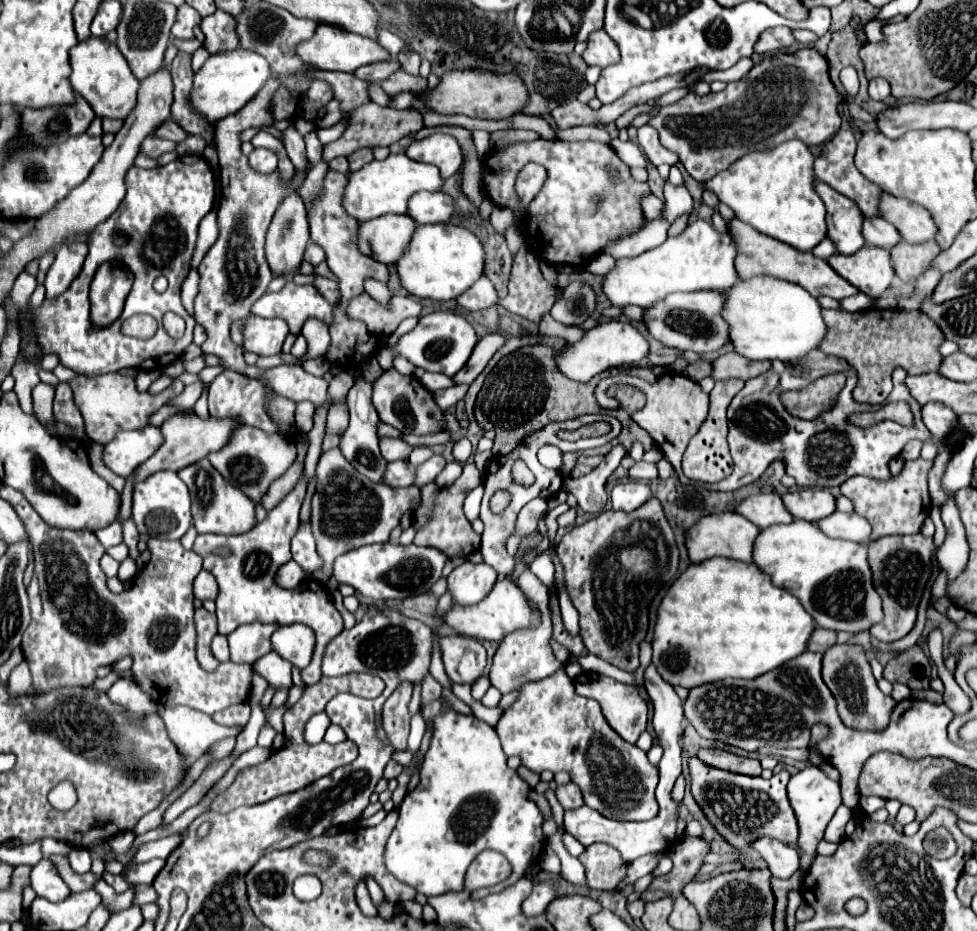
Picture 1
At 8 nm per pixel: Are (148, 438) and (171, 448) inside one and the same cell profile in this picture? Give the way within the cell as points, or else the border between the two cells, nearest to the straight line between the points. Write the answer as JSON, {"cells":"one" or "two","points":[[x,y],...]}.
{"cells":"two","points":[[129,480],[132,472],[140,464],[148,460],[150,456],[153,456],[154,452],[161,446],[163,436],[159,427]]}

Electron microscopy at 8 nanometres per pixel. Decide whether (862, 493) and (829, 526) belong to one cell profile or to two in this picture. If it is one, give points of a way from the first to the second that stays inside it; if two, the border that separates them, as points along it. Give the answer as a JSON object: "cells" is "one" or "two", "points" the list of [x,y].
{"cells":"two","points":[[855,512],[866,518],[872,525],[870,541]]}

